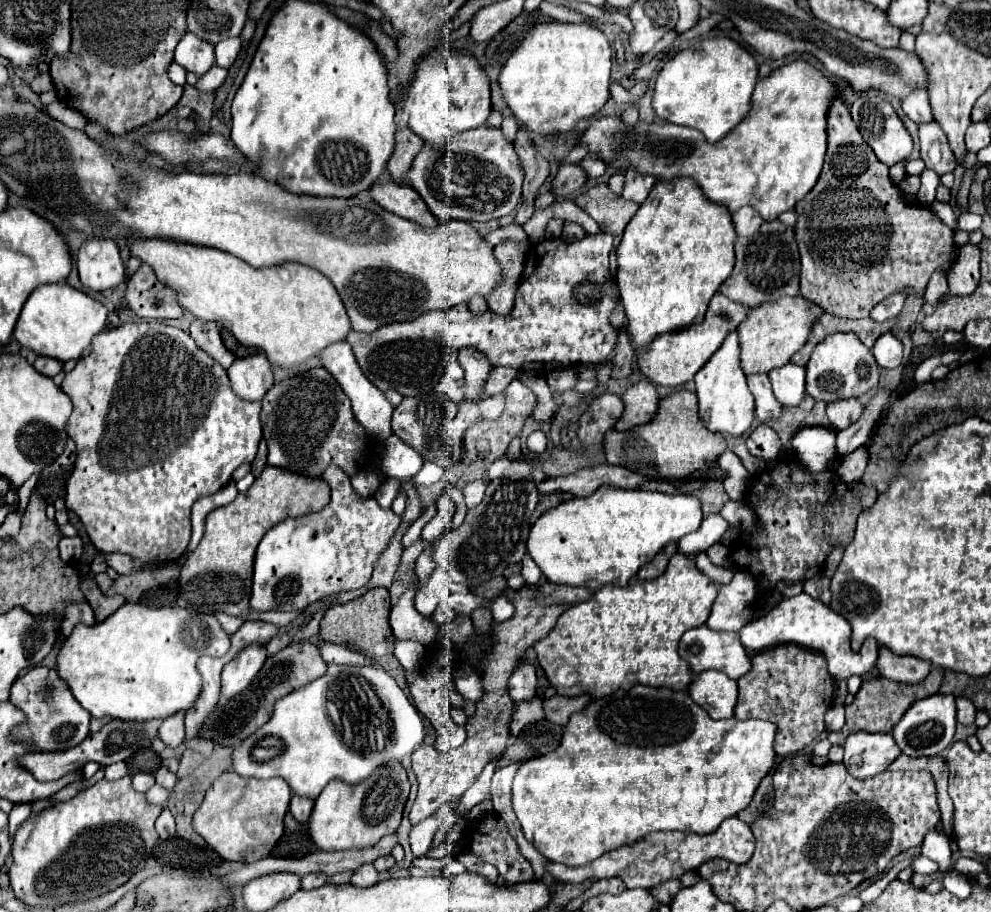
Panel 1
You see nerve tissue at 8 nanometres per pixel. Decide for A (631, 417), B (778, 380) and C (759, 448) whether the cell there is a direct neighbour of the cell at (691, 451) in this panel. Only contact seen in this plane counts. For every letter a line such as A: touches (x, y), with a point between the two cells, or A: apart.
A: touches (642, 424)
B: apart
C: apart

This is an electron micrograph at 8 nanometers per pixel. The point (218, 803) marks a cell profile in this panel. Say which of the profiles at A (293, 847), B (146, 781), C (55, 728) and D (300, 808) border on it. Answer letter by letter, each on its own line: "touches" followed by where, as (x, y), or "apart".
A: touches (281, 835)
B: apart
C: apart
D: touches (289, 803)

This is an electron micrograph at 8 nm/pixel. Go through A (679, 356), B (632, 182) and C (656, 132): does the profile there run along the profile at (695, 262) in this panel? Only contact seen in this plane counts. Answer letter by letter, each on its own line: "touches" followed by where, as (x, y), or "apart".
A: touches (680, 329)
B: touches (649, 193)
C: touches (700, 189)

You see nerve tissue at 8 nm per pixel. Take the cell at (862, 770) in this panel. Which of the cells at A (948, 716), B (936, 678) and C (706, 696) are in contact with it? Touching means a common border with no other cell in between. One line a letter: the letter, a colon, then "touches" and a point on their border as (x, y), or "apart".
A: touches (896, 742)
B: touches (877, 732)
C: apart

